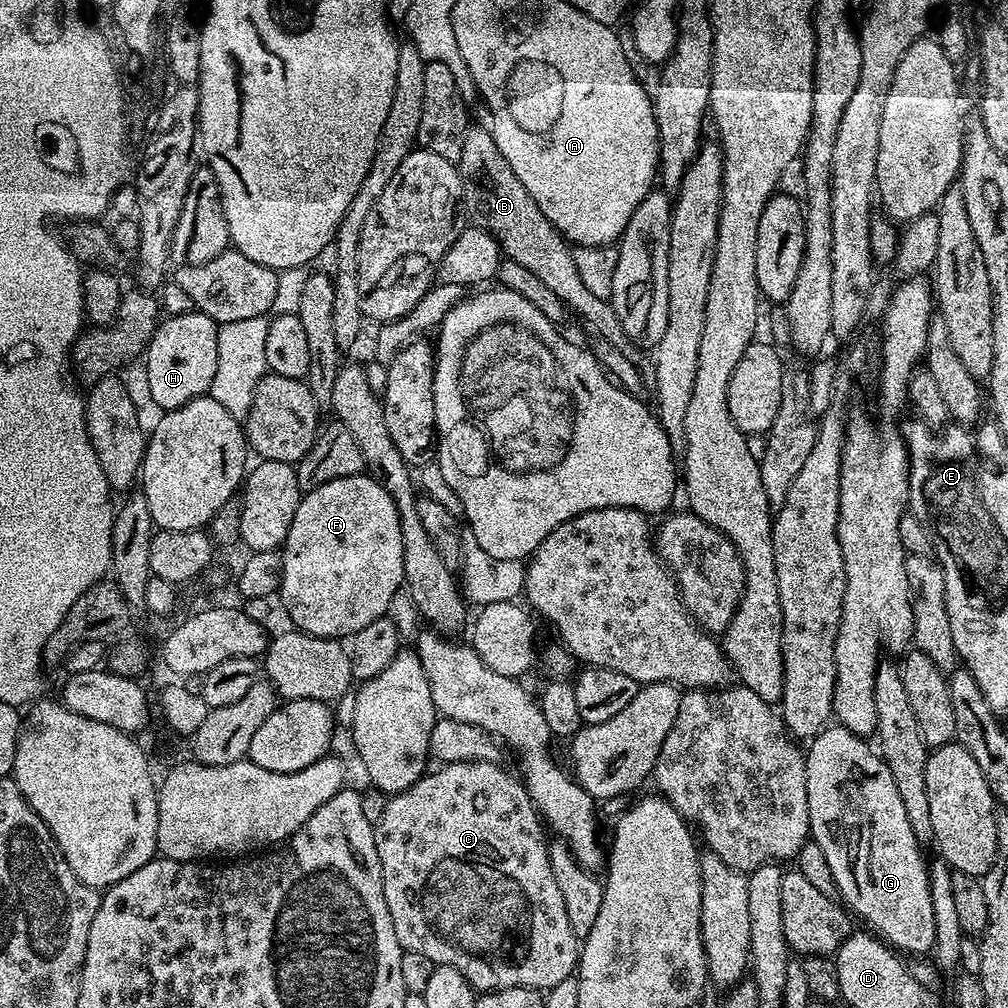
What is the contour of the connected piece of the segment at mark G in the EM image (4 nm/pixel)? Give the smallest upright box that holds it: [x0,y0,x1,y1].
[804,726,934,954]

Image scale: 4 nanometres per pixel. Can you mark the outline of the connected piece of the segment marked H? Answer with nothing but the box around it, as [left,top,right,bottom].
[148,310,218,410]

